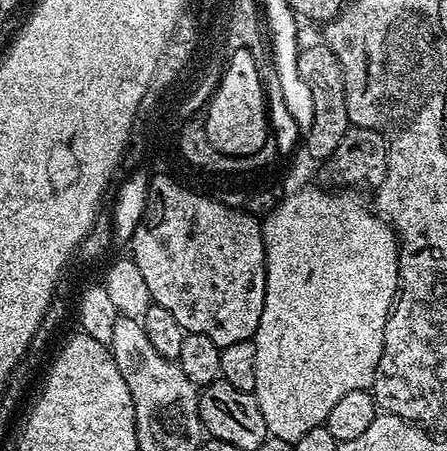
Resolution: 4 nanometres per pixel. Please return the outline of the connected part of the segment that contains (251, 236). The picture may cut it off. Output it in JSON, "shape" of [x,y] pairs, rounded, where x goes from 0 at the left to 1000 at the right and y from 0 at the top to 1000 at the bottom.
{"shape":[[[345,386],[336,390],[329,457],[322,461],[320,481],[313,483],[302,517],[293,523],[286,543],[289,565],[304,581],[304,590],[313,590],[313,608],[331,634],[331,652],[338,667],[367,678],[367,687],[376,687],[376,696],[385,696],[385,705],[394,705],[394,714],[409,732],[416,736],[436,736],[438,741],[456,741],[465,749],[474,749],[474,758],[483,758],[494,774],[519,767],[519,758],[557,754],[566,747],[568,734],[582,723],[582,696],[591,687],[595,557],[591,554],[586,517],[570,506],[570,497],[562,494],[562,488],[550,488],[550,481],[523,479],[521,472],[506,470],[506,463],[488,459],[485,452],[470,452],[470,446],[425,435],[423,426],[409,426],[407,410],[391,417],[396,404],[398,399],[387,388],[358,386],[358,390],[349,390]]]}

